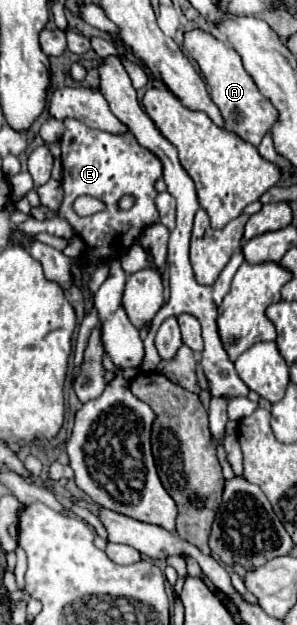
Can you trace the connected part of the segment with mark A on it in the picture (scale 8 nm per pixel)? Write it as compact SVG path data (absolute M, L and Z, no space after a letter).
M200 30L186 32L184 48L198 62L198 66L200 66L204 78L206 78L206 84L210 88L210 96L212 96L214 104L220 108L220 112L224 116L226 130L238 134L244 142L250 142L252 146L258 146L262 142L264 134L270 132L272 126L278 122L278 110L272 106L272 102L266 96L260 94L256 82L244 70L242 58L238 56L238 52L228 48L226 44L222 44L214 36L210 36L206 32L200 32Z

